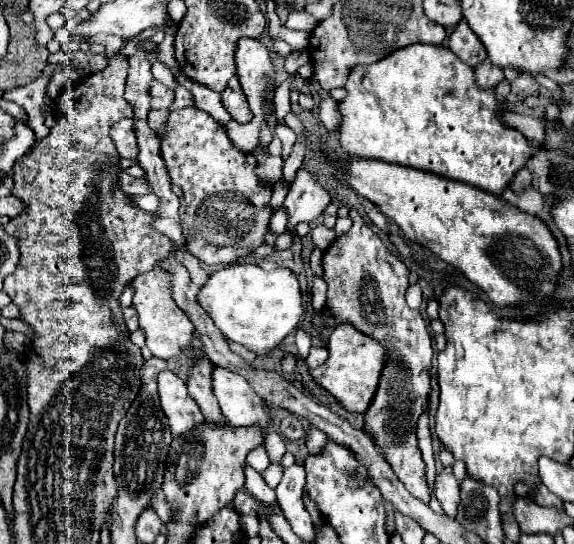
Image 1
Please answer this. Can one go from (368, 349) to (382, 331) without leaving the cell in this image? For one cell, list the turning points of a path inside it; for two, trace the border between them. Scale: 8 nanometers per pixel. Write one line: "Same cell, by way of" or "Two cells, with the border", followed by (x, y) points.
Two cells, with the border (352, 326), (355, 326), (356, 330), (368, 335), (368, 338), (376, 339), (376, 342), (382, 343), (388, 349), (388, 358), (384, 364), (382, 374)

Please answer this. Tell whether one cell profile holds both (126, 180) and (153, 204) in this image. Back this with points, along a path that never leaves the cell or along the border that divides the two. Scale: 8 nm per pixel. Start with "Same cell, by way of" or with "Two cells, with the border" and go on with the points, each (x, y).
Two cells, with the border (131, 197), (139, 197), (152, 192)

